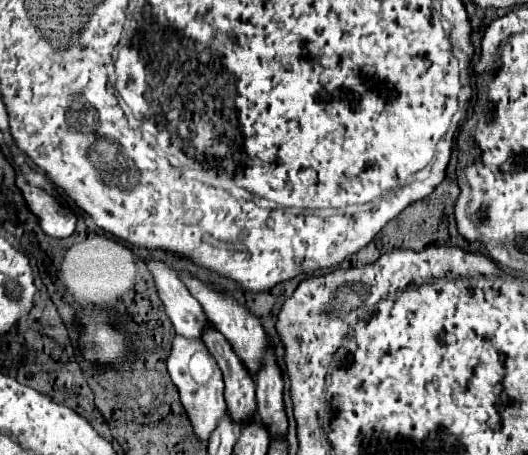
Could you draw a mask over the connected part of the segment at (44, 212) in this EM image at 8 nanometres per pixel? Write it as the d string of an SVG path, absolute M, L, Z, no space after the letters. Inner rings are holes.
M17 177L17 187L23 191L23 197L29 209L39 217L41 227L51 237L69 237L77 227L77 215L65 207L57 197L47 193L41 187L33 187L25 177Z

